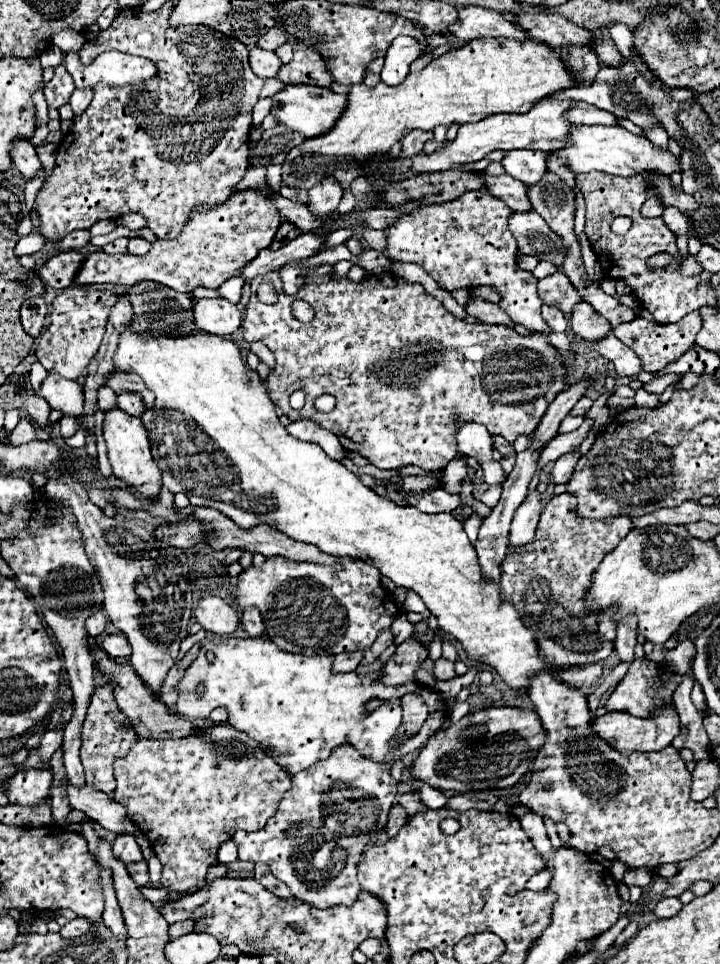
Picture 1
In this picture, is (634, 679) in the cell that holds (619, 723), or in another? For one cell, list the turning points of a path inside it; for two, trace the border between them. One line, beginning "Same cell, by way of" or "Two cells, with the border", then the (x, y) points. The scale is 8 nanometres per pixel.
Two cells, with the border (608, 711), (626, 712), (626, 715), (636, 716), (638, 717), (638, 719), (650, 719), (655, 718), (655, 716), (659, 714), (660, 711), (673, 708)

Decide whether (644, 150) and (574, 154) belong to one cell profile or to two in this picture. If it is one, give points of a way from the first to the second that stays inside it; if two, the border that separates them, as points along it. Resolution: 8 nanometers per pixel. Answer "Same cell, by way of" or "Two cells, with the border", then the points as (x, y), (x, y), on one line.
Same cell, by way of (582, 151)

